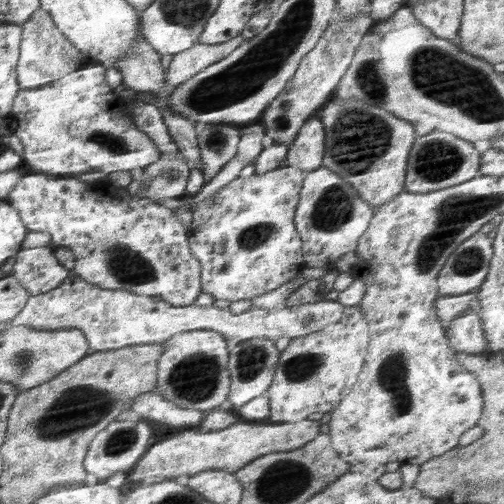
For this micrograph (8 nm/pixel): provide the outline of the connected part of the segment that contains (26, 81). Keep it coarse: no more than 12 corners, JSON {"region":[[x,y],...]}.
{"region":[[42,7],[27,22],[18,68],[24,88],[89,64]]}

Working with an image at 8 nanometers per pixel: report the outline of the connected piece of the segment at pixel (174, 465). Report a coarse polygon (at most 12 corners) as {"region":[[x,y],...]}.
{"region":[[320,421],[238,422],[182,431],[128,473],[151,485],[212,469],[237,473],[314,441]]}

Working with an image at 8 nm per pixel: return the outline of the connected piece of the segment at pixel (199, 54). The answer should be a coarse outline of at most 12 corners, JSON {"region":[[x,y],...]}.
{"region":[[238,38],[198,44],[168,68],[169,92],[222,63],[238,50]]}

